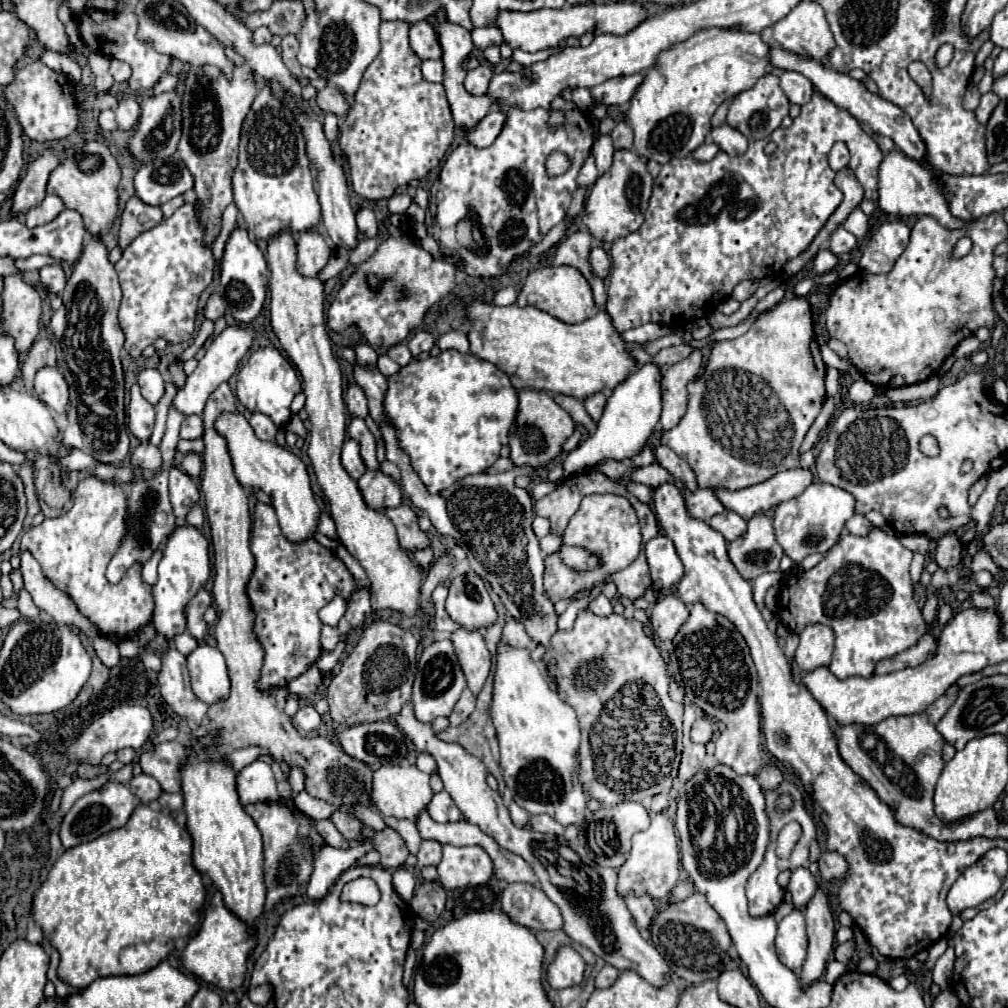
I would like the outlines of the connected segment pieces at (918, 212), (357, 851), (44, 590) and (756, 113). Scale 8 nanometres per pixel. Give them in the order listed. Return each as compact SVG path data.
M894 149L894 151L884 155L884 161L882 161L880 173L878 173L878 181L880 181L878 205L888 215L896 215L896 217L912 217L912 215L922 217L922 215L930 215L946 229L962 229L962 227L966 227L970 223L970 221L958 219L958 217L954 217L950 213L950 205L948 205L948 199L944 195L944 185L940 183L938 175L934 175L922 163L906 157L898 149Z
M360 843L358 847L352 847L348 851L342 849L334 849L330 845L324 845L318 849L318 855L314 859L314 873L308 885L308 897L312 901L320 901L328 889L334 885L334 881L352 865L356 865L356 861L360 857L364 857L368 851L372 851L374 845L372 843Z
M24 551L20 555L20 561L22 561L20 571L22 571L22 577L24 577L24 589L32 595L36 607L40 607L48 615L52 615L56 623L76 627L82 633L86 633L90 639L96 639L100 636L96 625L78 611L76 603L64 591L56 589L50 583L50 579L42 573L40 563L28 551Z
M766 73L756 81L754 87L738 93L728 109L728 125L738 129L748 139L766 139L776 127L780 127L780 119L788 115L790 101L780 87L780 79L772 73Z

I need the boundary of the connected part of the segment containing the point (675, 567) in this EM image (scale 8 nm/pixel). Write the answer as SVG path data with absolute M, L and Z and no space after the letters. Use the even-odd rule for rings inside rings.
M658 533L654 539L650 539L650 543L646 543L646 557L654 587L670 589L682 579L684 567L676 555L674 543L666 535Z

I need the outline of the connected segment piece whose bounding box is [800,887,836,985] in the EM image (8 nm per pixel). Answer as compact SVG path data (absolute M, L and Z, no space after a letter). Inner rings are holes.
M816 889L814 897L804 909L806 925L808 925L808 959L802 967L800 979L802 983L814 983L824 975L828 957L834 951L834 919L828 907L828 897L824 889Z

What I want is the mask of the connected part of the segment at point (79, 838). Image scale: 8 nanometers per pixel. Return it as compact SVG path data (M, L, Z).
M110 781L104 783L100 789L80 797L72 805L72 809L66 813L66 817L64 817L62 825L60 825L60 841L62 841L62 845L66 849L76 847L80 843L92 841L92 839L96 839L96 837L100 837L100 835L104 835L104 833L108 833L112 829L124 827L136 805L138 805L138 799L126 785L110 783Z

